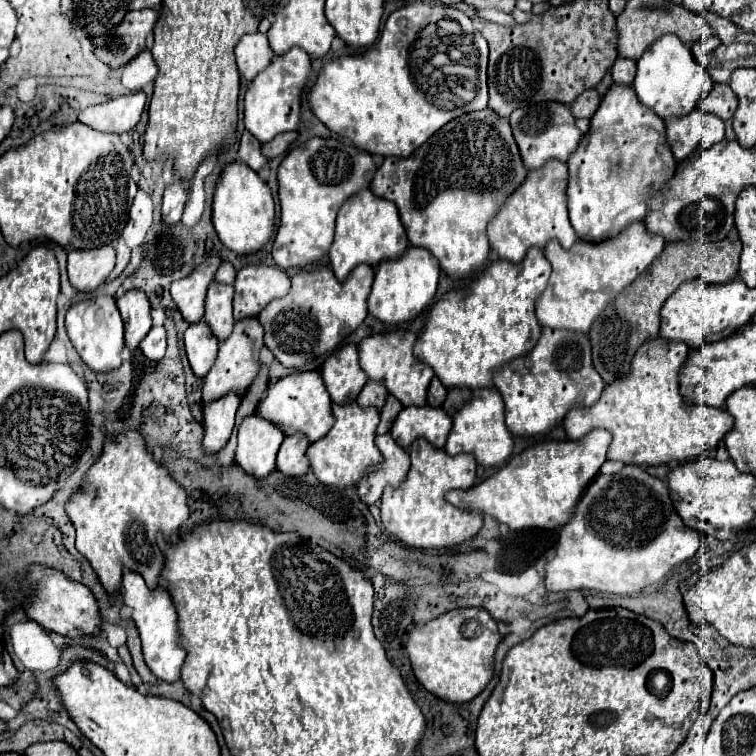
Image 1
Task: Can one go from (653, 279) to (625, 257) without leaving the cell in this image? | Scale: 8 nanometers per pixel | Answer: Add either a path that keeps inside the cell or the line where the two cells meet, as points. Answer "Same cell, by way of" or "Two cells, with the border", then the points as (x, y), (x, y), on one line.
Two cells, with the border (629, 285), (634, 283), (635, 279), (642, 276), (644, 272), (647, 272), (647, 269), (650, 269), (651, 265), (658, 258)

